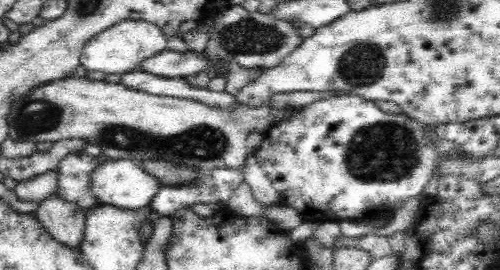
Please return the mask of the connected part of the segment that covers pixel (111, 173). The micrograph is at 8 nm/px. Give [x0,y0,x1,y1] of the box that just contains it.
[91,159,160,211]

